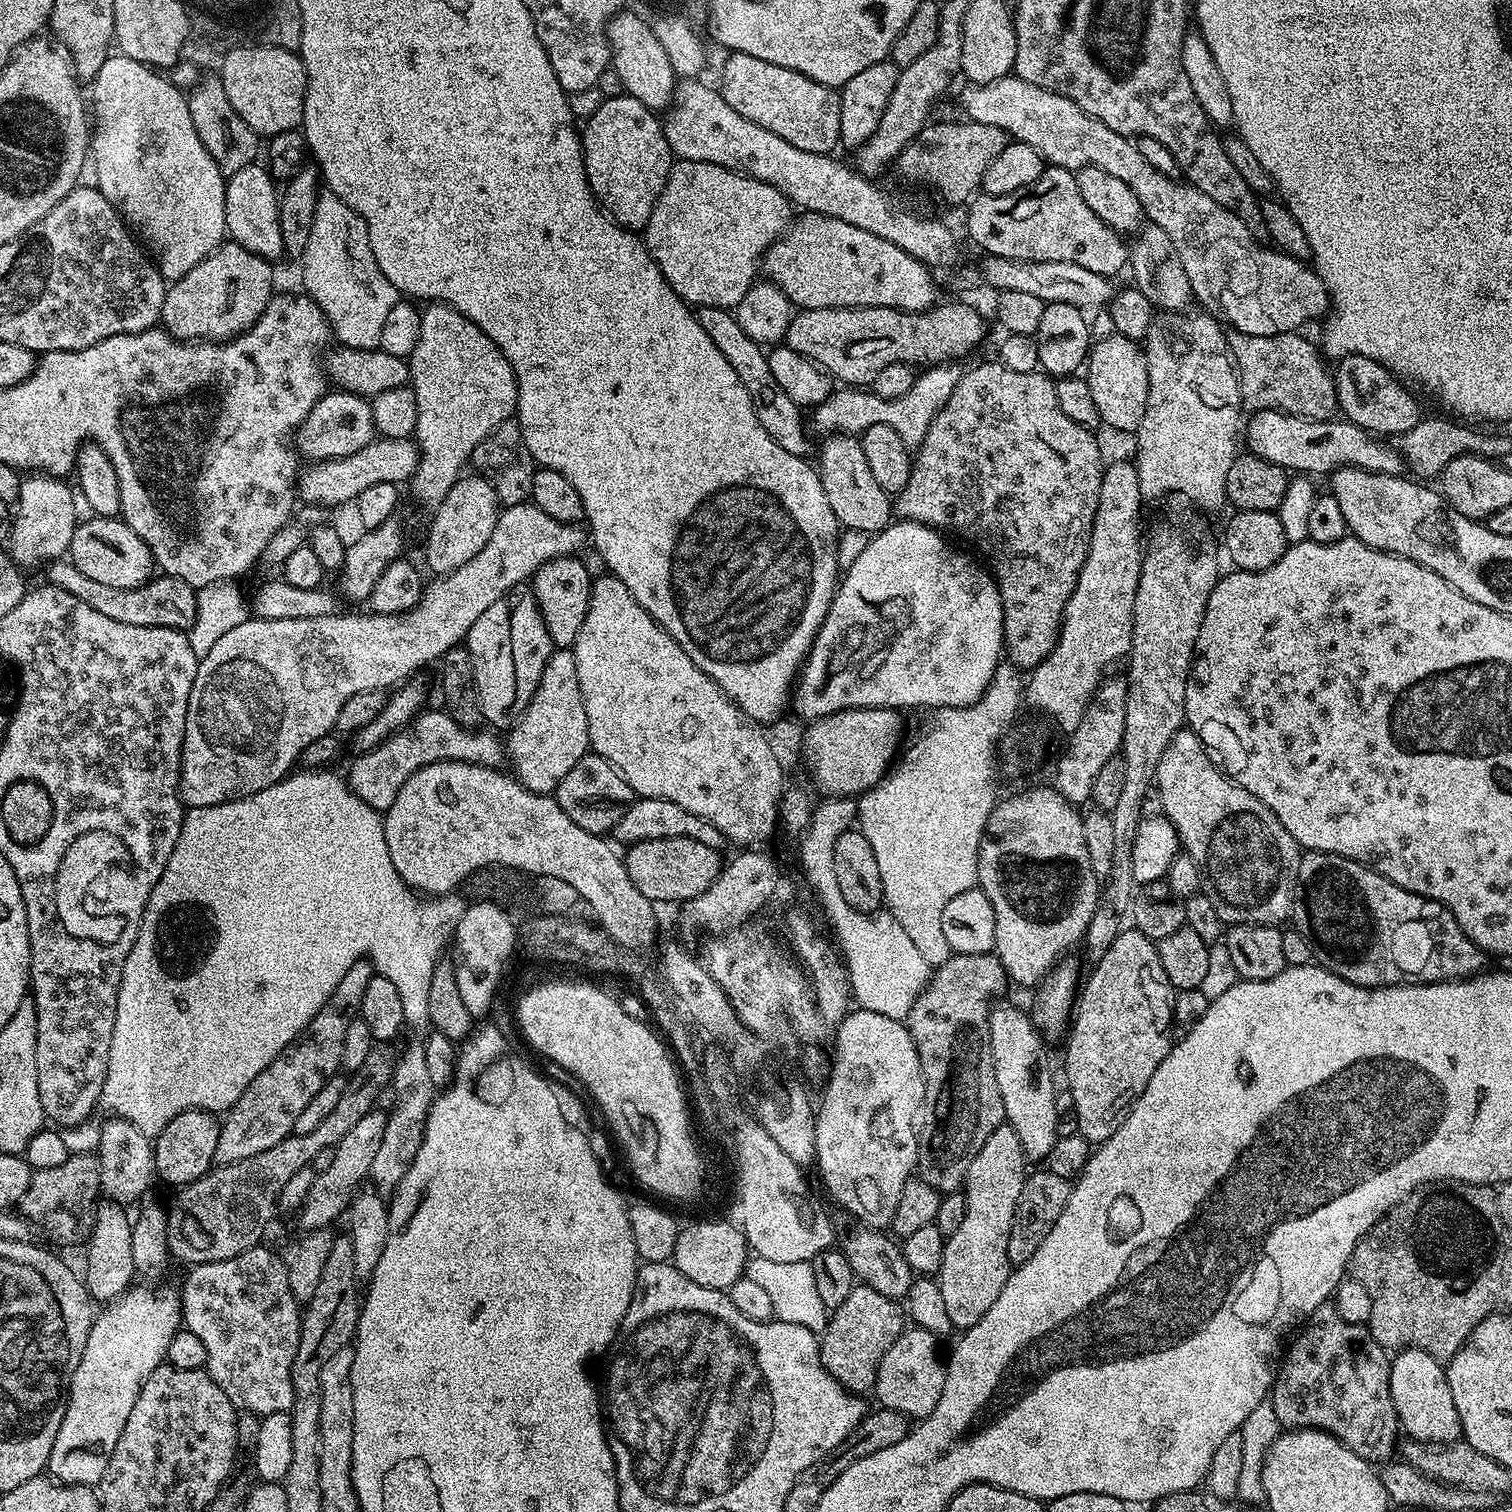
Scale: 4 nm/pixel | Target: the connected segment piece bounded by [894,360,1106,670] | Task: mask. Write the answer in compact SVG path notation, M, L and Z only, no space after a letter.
M999 361L986 362L974 367L972 370L968 369L961 375L958 386L951 392L950 398L944 403L943 407L939 409L934 419L932 419L931 426L928 427L927 434L920 444L918 451L915 453L912 460L912 473L906 482L906 486L902 491L895 493L894 496L894 512L901 520L913 520L919 524L925 524L937 530L945 530L944 528L953 528L958 535L964 540L973 540L976 543L976 548L981 552L979 555L986 561L987 567L990 569L993 576L996 578L996 585L1000 591L1002 598L1002 610L1004 611L1004 652L1007 659L1015 664L1021 670L1031 670L1042 663L1050 654L1050 650L1056 645L1056 639L1060 636L1060 623L1064 617L1064 607L1069 598L1072 597L1074 586L1078 582L1078 574L1082 570L1082 566L1086 562L1086 554L1088 553L1088 543L1090 542L1090 534L1092 533L1092 523L1094 522L1094 514L1098 510L1098 494L1102 486L1102 478L1104 477L1104 469L1106 467L1105 461L1100 461L1100 444L1095 440L1093 433L1087 428L1083 428L1078 422L1074 422L1070 418L1066 418L1066 414L1062 414L1062 408L1058 406L1058 396L1056 392L1055 381L1045 373L1035 371L1021 374L1018 371L1010 370Z

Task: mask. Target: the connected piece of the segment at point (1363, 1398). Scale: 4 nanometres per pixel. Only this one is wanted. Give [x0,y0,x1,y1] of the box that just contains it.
[1270,1302,1402,1466]

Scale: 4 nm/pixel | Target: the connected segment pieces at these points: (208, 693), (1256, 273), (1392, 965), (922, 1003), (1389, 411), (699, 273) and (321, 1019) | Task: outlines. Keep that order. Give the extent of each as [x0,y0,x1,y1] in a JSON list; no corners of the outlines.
[[180,502,580,808],[960,74,1329,336],[1290,851,1485,988],[906,954,1009,1194],[1334,356,1422,438],[642,159,790,309],[217,958,373,1165]]

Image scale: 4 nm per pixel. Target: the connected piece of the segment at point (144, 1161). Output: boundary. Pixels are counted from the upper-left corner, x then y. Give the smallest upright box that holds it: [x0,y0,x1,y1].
[94,1115,156,1206]

